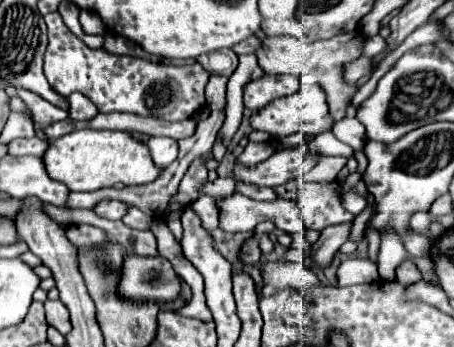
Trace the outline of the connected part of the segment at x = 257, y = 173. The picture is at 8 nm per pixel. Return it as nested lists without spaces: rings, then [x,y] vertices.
[[[292,147],[292,149],[276,151],[270,159],[252,167],[236,163],[232,173],[234,173],[234,179],[242,183],[250,183],[258,187],[278,187],[290,179],[302,177],[306,171],[314,167],[314,163],[316,163],[316,155],[310,155],[304,159],[300,151]]]

